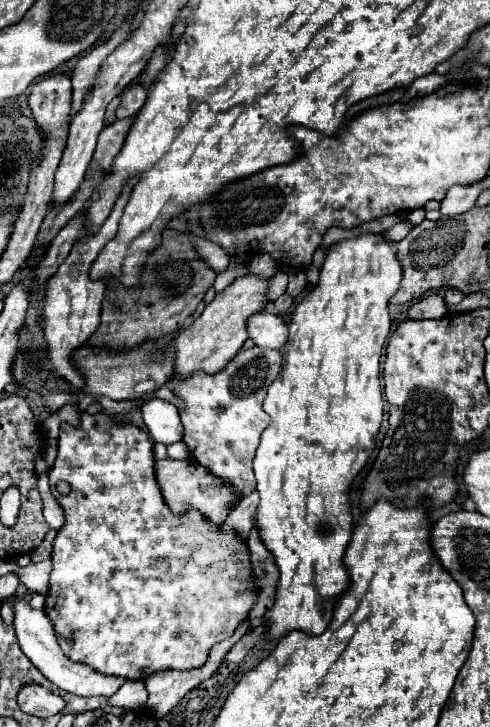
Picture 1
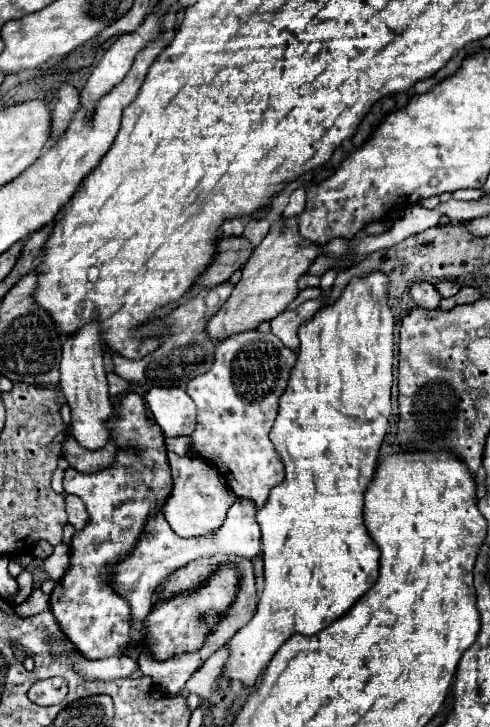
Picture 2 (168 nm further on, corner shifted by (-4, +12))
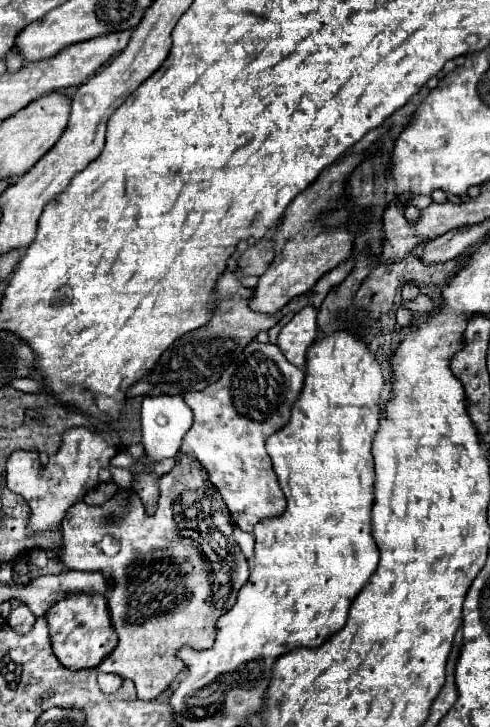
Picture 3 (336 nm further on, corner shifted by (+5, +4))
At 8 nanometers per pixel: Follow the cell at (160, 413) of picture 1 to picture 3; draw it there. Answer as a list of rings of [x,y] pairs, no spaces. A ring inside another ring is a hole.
[[[145,396],[141,402],[141,446],[145,454],[133,462],[135,472],[147,470],[151,464],[157,464],[165,458],[175,458],[183,436],[189,432],[193,424],[193,412],[183,402],[181,396]]]

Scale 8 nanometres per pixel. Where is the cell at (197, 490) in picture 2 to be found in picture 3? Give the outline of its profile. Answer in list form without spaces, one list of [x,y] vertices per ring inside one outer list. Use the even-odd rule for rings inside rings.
[[[177,456],[177,464],[171,472],[159,476],[159,506],[154,515],[145,512],[139,496],[132,491],[118,492],[103,506],[89,506],[85,502],[75,502],[63,518],[63,546],[57,554],[57,562],[65,570],[89,570],[103,572],[107,578],[115,582],[115,590],[107,594],[107,606],[111,612],[113,628],[119,634],[119,644],[115,650],[97,666],[99,672],[115,672],[127,680],[133,680],[137,686],[137,694],[143,702],[155,700],[161,692],[165,692],[171,682],[187,670],[183,660],[177,658],[179,648],[191,646],[195,650],[211,648],[215,642],[217,620],[235,604],[237,592],[249,580],[249,566],[237,548],[231,532],[235,528],[223,498],[209,482],[205,468],[195,460],[195,456]],[[111,536],[119,550],[115,554],[105,554],[101,542]],[[157,552],[171,552],[169,564],[157,560]],[[227,562],[227,584],[221,584],[221,568]]]

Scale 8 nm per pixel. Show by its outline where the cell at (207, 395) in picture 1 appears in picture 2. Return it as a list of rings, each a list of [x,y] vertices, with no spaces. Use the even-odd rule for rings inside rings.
[[[240,332],[222,340],[216,360],[204,376],[186,386],[198,406],[198,424],[190,436],[190,450],[218,468],[238,498],[252,500],[258,508],[268,500],[270,490],[284,480],[284,464],[268,438],[278,414],[278,400],[284,394],[296,352],[286,348],[272,332]]]

